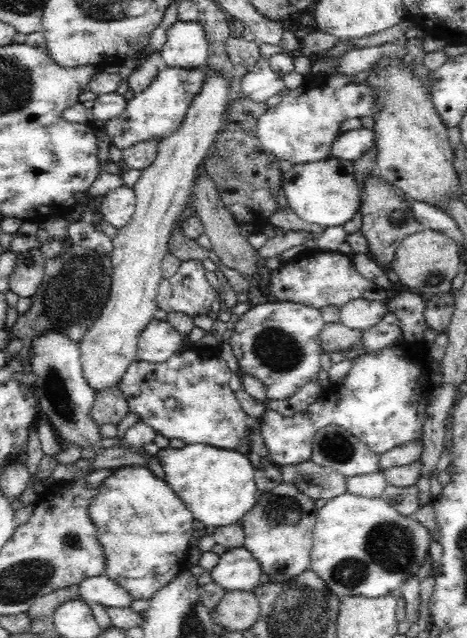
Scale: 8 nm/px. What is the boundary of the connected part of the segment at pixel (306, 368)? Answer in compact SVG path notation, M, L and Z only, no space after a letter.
M296 302L258 304L250 308L232 326L234 334L228 345L238 359L241 372L250 374L266 385L268 400L287 400L308 382L316 382L320 374L320 332L325 326L321 310Z

